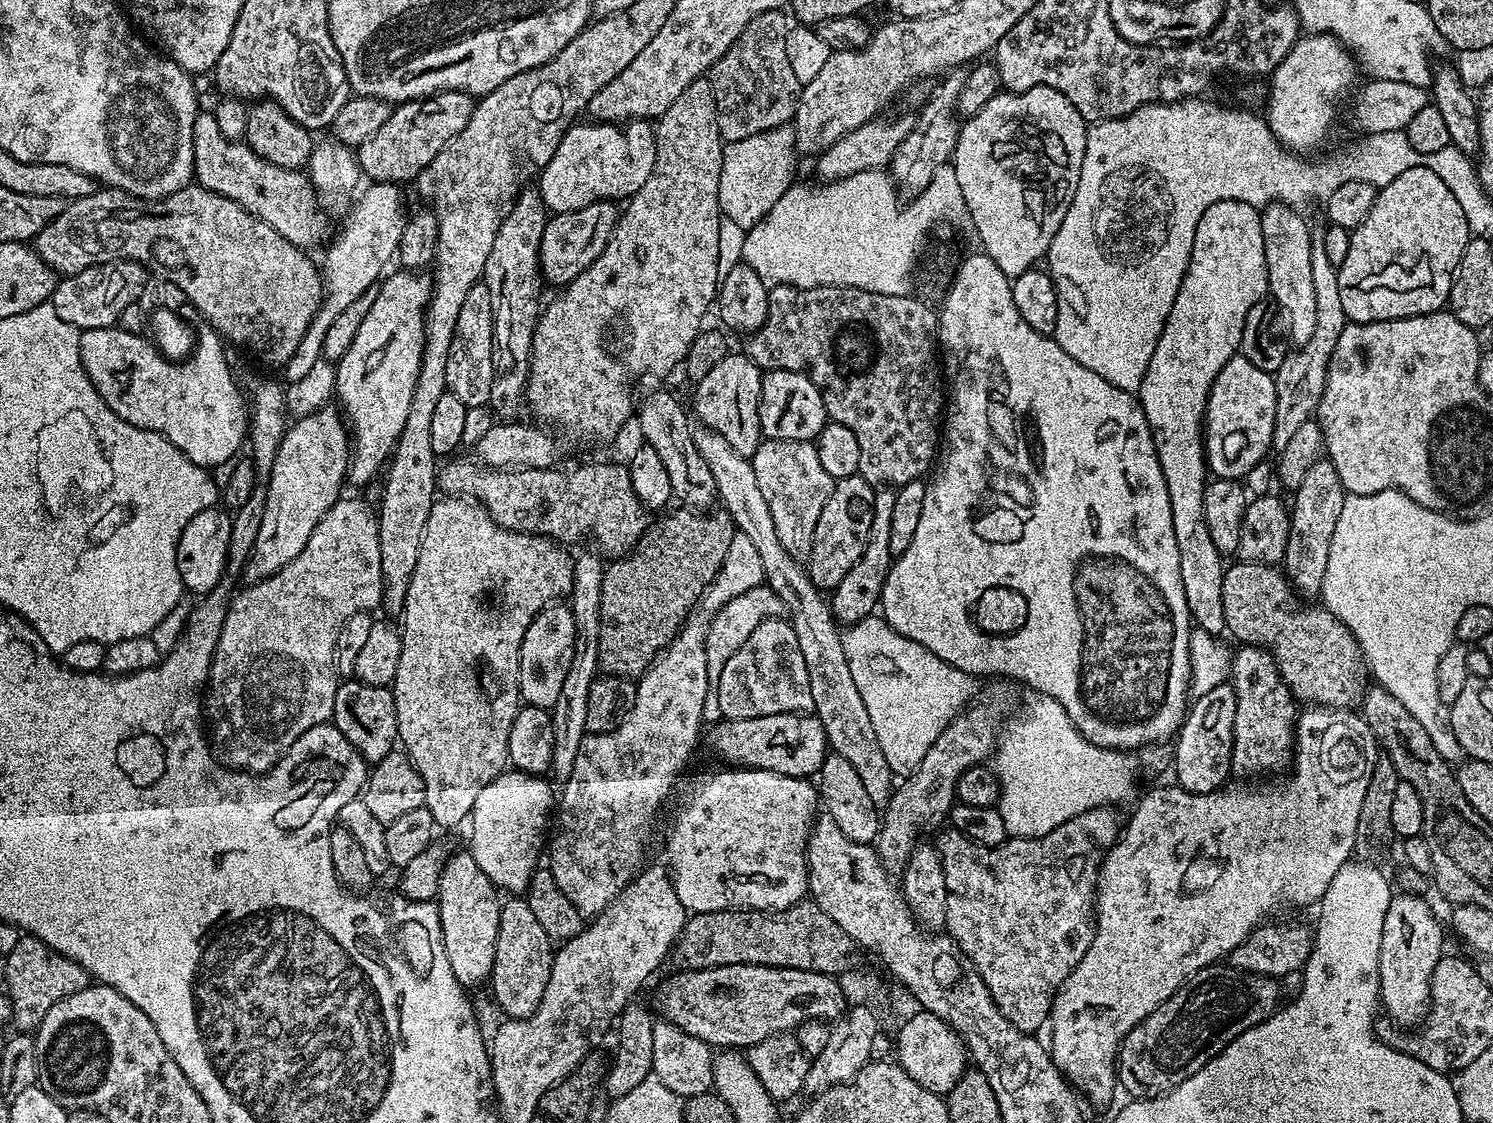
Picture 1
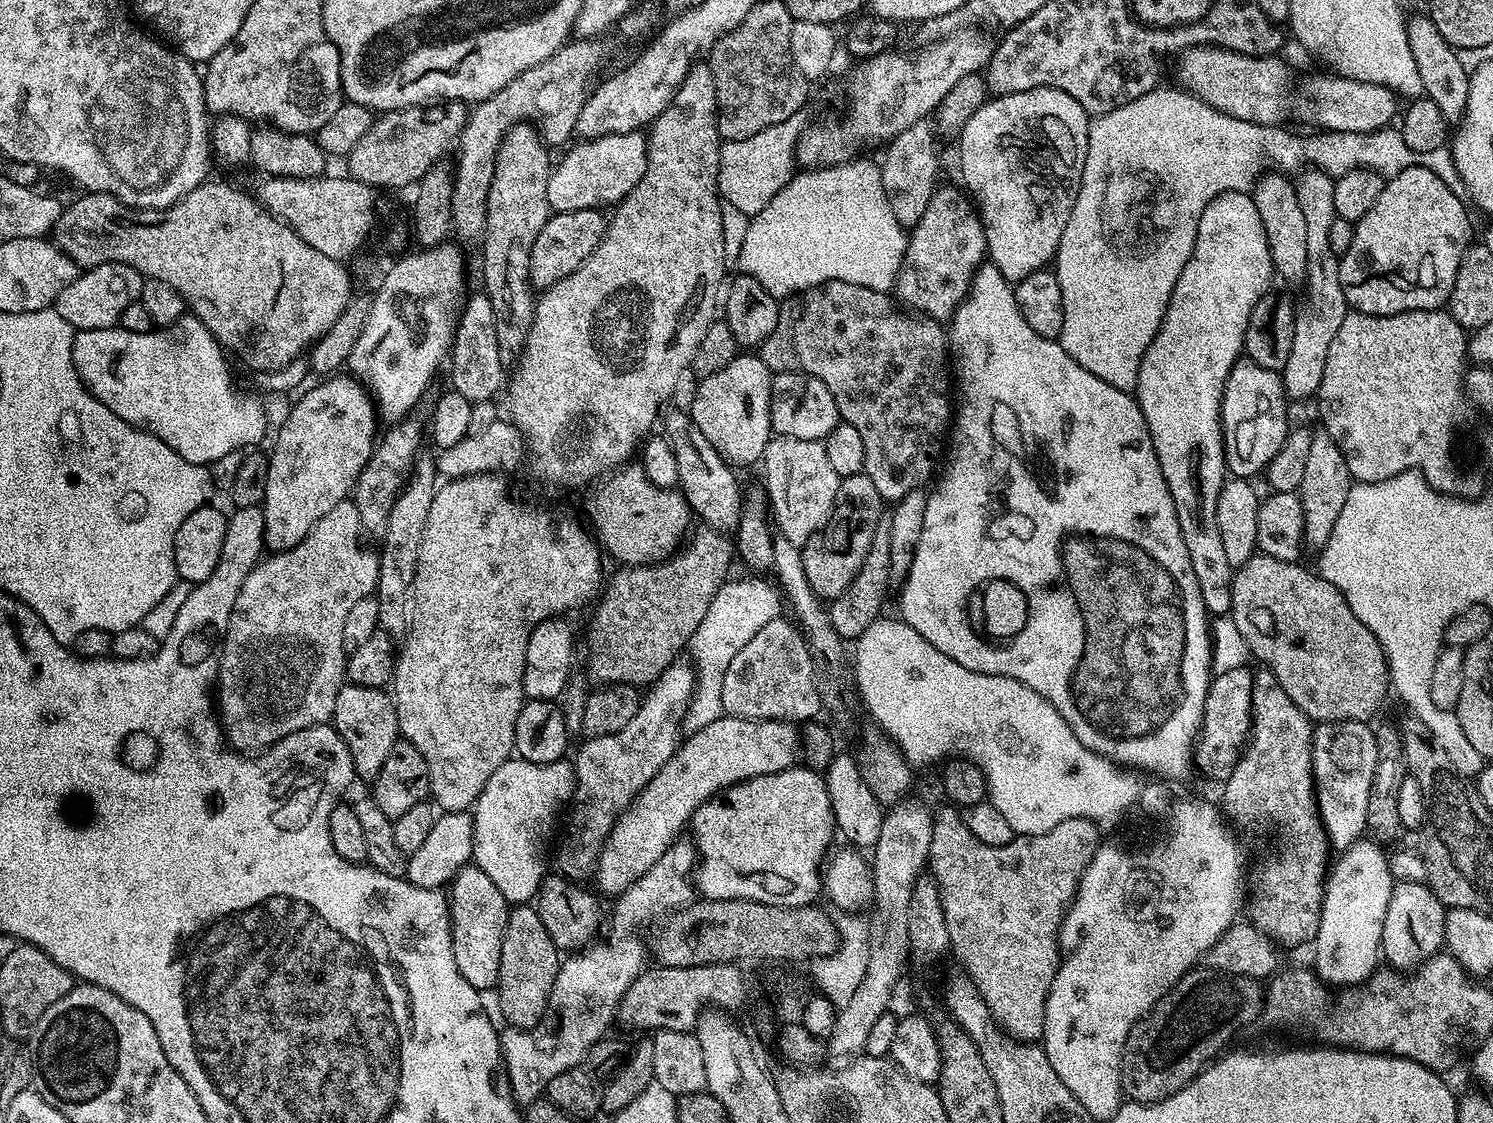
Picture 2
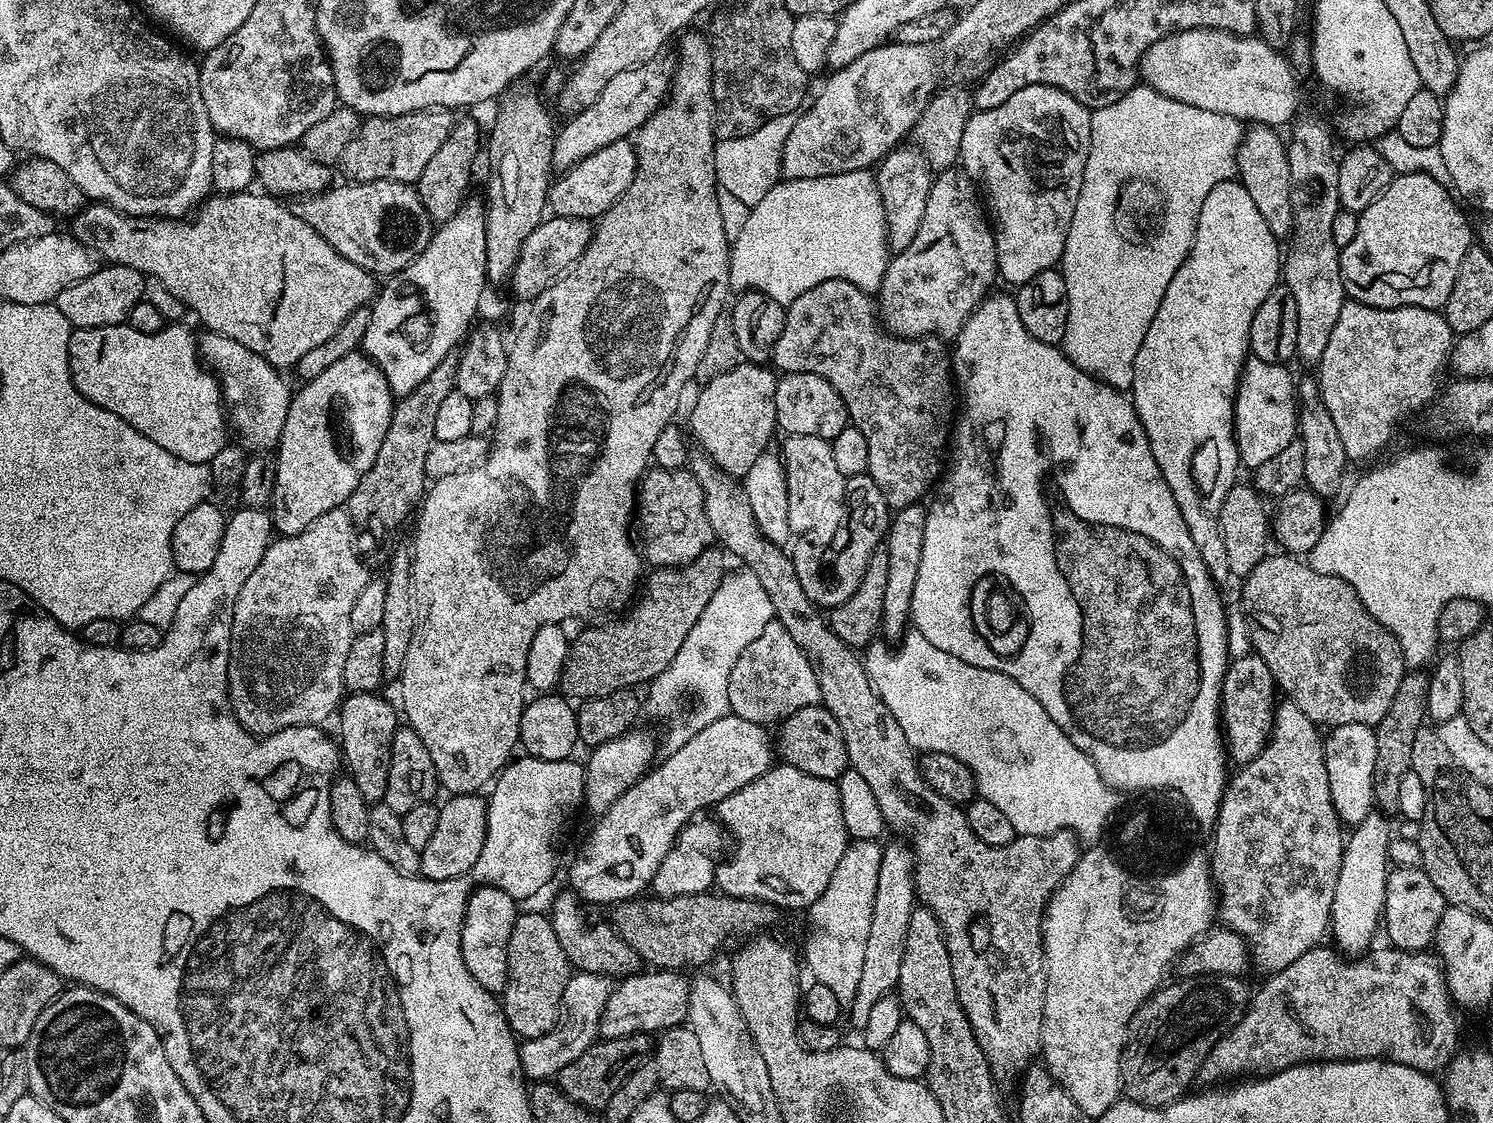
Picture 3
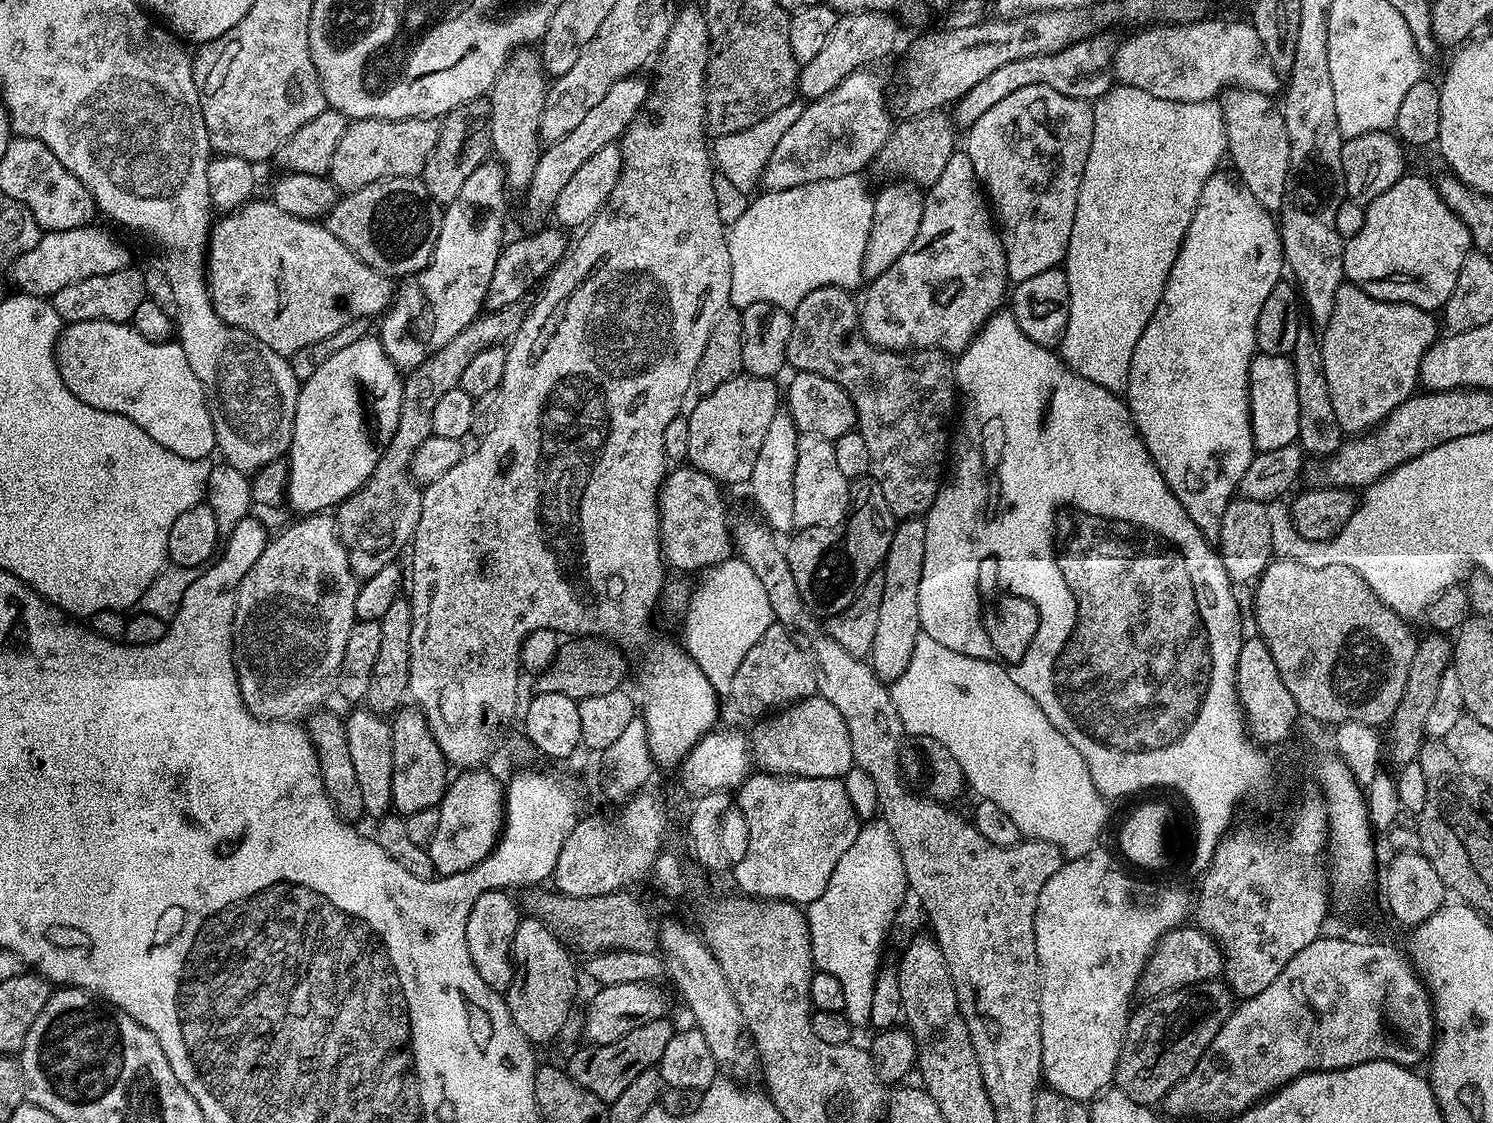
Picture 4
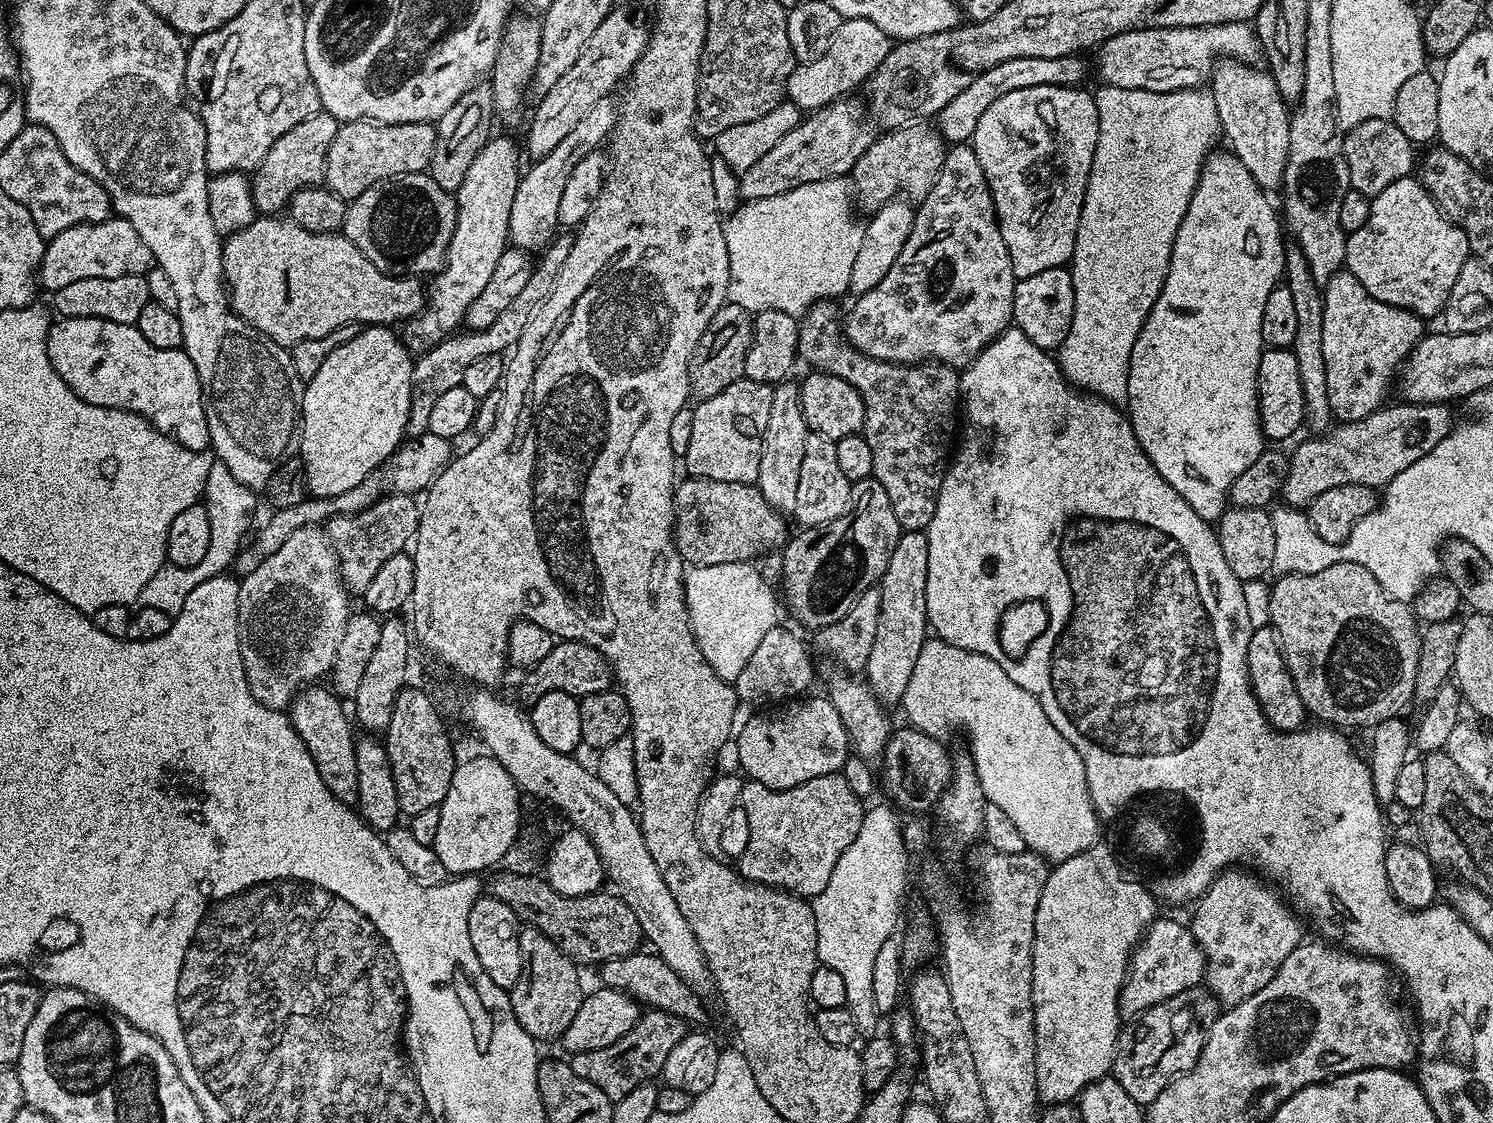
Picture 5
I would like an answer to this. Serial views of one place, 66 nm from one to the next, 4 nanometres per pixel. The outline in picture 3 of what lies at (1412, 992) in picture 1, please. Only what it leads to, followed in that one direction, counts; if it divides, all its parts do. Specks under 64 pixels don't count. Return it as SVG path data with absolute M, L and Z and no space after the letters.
M1393 867L1389 871L1386 882L1382 928L1383 931L1388 931L1387 943L1404 952L1425 951L1435 941L1436 927L1446 907L1445 898L1438 890L1438 886L1434 886L1434 882L1430 882L1423 867L1415 867Z

